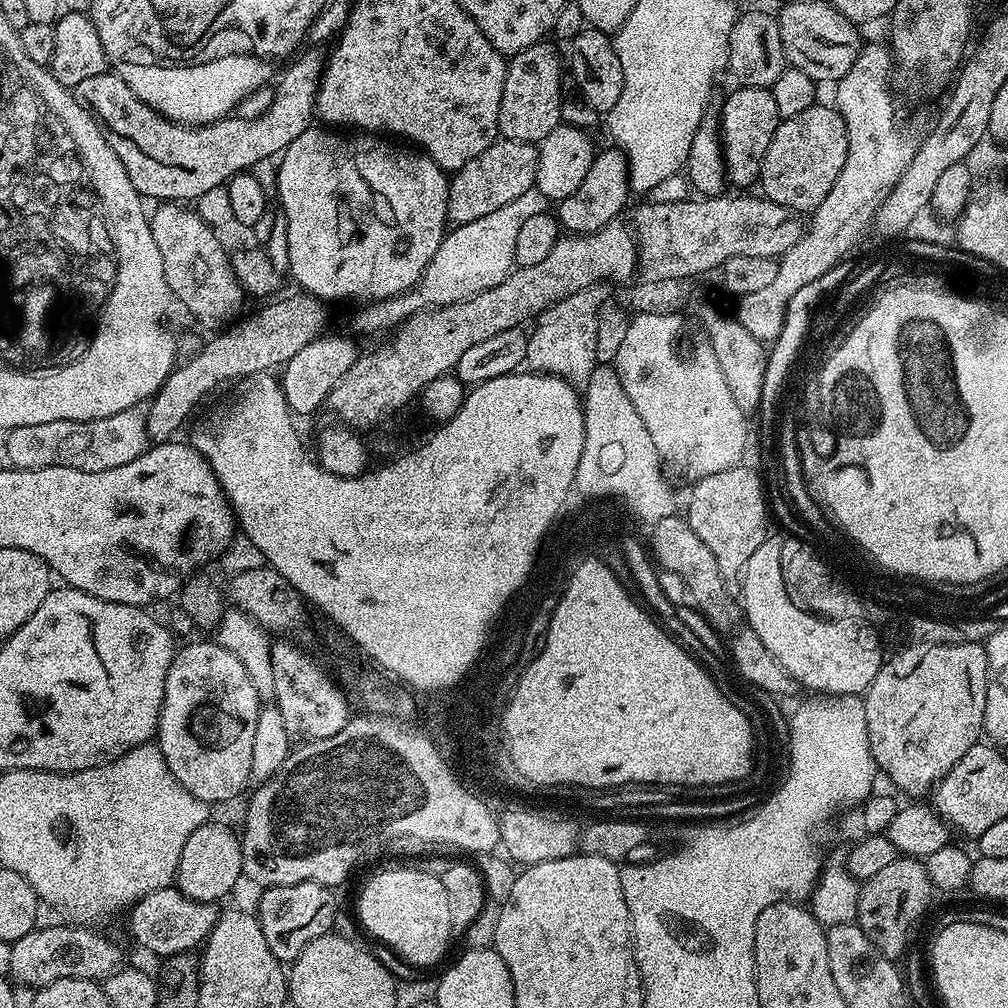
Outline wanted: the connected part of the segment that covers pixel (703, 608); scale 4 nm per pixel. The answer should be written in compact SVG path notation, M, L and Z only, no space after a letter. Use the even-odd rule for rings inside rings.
M673 514L651 525L650 531L652 531L650 552L655 563L661 569L664 567L666 571L673 572L688 587L688 592L692 595L697 610L708 619L708 624L714 631L735 633L742 624L741 605L738 603L737 597L735 600L728 593L729 585L718 570L718 561L714 559L714 554L710 554L710 550L702 542L702 538L698 538L698 534L694 534L694 530L690 530L687 519L683 515Z

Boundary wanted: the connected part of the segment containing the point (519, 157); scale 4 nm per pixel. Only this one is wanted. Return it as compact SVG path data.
M497 138L478 158L458 169L448 185L448 219L453 225L475 222L486 214L494 214L506 202L514 202L526 190L536 187L538 174L537 145L521 140Z

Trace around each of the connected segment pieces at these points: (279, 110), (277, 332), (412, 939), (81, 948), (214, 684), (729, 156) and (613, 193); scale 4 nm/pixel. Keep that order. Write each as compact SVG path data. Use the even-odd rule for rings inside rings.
M320 46L307 50L279 73L274 84L274 102L270 102L266 114L253 120L232 114L213 124L177 124L142 102L111 70L78 82L72 93L100 121L110 146L114 146L114 154L126 166L126 174L141 197L153 196L156 202L195 202L206 190L227 185L232 177L247 173L256 162L279 157L298 134L313 127L326 52Z
M307 294L295 295L265 303L268 305L261 312L254 313L249 320L241 319L233 332L224 330L213 335L216 337L201 352L194 353L185 364L184 361L177 363L159 392L146 404L145 424L152 444L169 443L175 437L172 435L183 426L184 419L195 410L196 403L219 384L227 380L239 382L246 376L279 369L287 360L294 358L302 346L327 329L324 328L328 324L328 312L324 309L327 307Z
M388 868L372 876L360 892L360 920L376 940L393 948L404 960L428 968L444 956L448 943L454 939L446 889L439 875L419 872L416 868Z
M72 922L64 923L68 924L52 924L49 928L37 926L7 949L8 968L13 976L11 979L17 985L39 990L62 978L103 982L125 963L119 946L114 941L107 940L100 930L92 926L77 926Z
M215 642L188 644L181 652L179 649L172 657L166 678L158 729L158 747L162 750L162 758L166 758L166 766L170 766L170 774L174 774L194 798L209 806L234 799L252 780L250 761L254 750L254 726L258 726L261 707L254 682L250 682L242 662L238 662L230 650Z
M767 88L735 89L724 100L724 109L719 109L720 142L724 146L724 170L729 181L737 184L737 189L748 190L760 179L762 162L766 158L766 150L770 150L770 138L774 138L774 130L780 124L778 106L774 106L774 98Z
M608 146L605 152L597 151L592 157L590 171L582 178L582 186L570 194L570 198L559 201L558 219L560 227L568 234L583 234L597 232L625 211L629 203L630 189L628 187L628 159L615 146Z

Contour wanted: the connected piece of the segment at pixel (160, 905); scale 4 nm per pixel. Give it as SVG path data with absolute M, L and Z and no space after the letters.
M169 886L148 892L132 905L127 913L128 928L140 947L159 958L167 958L197 949L213 930L219 913L215 905L186 898L179 888Z

